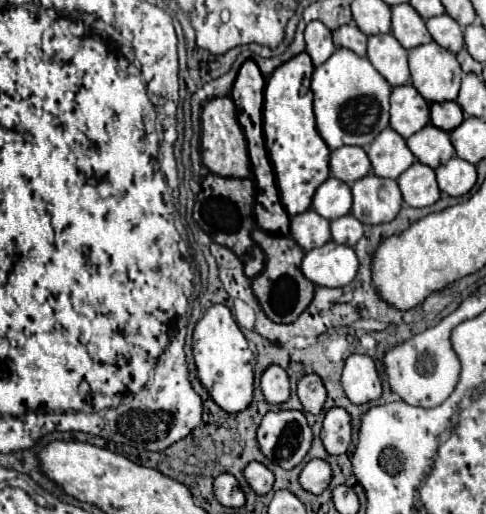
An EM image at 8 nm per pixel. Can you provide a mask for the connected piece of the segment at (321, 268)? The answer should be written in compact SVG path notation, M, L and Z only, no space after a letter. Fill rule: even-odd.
M327 242L321 248L305 252L301 262L301 272L315 286L343 288L357 274L359 262L355 250L343 244Z

